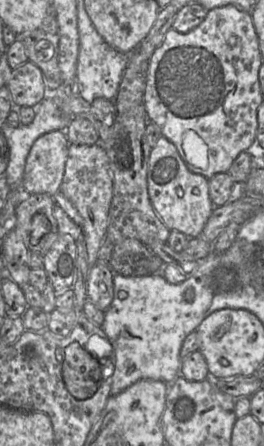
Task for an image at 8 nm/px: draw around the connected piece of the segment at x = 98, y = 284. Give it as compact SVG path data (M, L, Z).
M95 264L89 271L87 298L104 312L114 297L113 277L114 272L109 264Z

